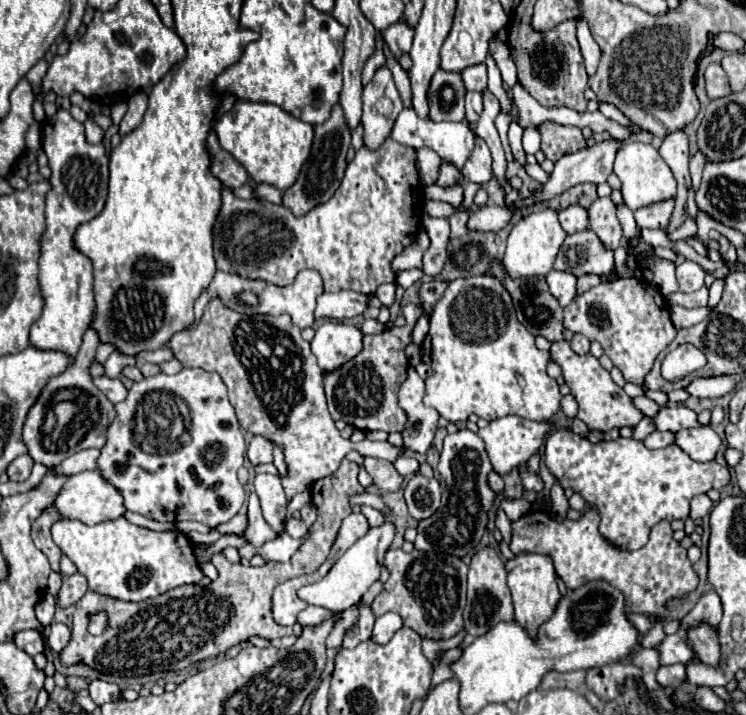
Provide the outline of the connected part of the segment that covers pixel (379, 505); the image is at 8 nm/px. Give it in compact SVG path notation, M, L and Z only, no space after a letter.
M367 492L352 496L350 498L350 504L351 504L351 506L369 505L369 506L377 509L381 513L388 513L388 509L385 506L385 504L383 504L383 501L381 500L380 496L377 496L374 494L369 494Z

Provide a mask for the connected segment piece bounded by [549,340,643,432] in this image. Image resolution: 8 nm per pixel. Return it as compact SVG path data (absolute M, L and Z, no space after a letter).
M565 340L553 342L549 354L551 354L551 360L561 366L565 384L571 388L571 394L575 396L575 400L579 404L577 418L583 420L591 430L607 432L611 428L623 428L623 426L633 428L643 418L643 412L633 406L633 400L623 392L623 388L619 388L611 380L609 372L599 364L599 360L593 354L579 356L571 350L569 342L565 342Z

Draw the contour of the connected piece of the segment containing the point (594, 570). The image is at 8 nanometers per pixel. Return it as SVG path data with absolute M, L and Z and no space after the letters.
M535 508L521 520L511 522L511 526L513 526L513 540L511 540L513 554L535 552L551 556L555 572L563 578L569 590L577 590L589 580L609 582L625 596L627 614L639 612L639 614L665 616L667 600L695 590L699 582L687 558L687 550L673 538L673 530L667 520L659 522L651 530L649 542L635 552L619 550L599 534L597 530L599 516L597 512L593 512L593 508L589 508L577 522L563 520L561 524L557 524L547 512Z

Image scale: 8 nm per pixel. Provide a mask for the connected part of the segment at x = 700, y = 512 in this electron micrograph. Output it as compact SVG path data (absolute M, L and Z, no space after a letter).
M707 494L695 496L695 498L691 500L691 518L693 518L693 520L703 518L703 516L707 516L707 514L711 512L711 508L713 508L713 502L709 500Z

